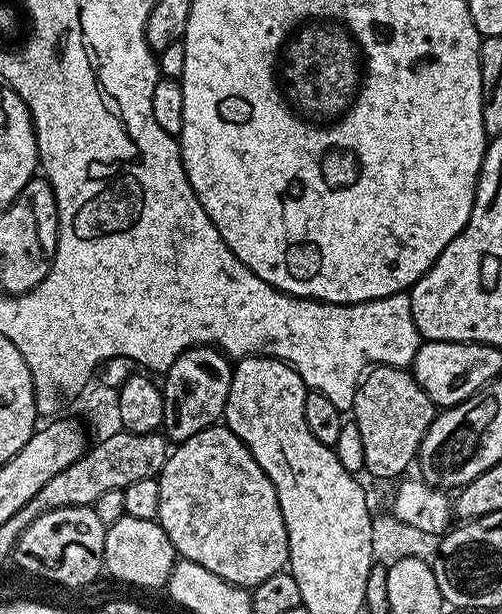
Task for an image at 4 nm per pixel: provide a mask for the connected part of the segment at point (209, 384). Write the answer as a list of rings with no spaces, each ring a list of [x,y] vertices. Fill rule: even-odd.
[[[196,345],[193,349],[184,350],[176,359],[176,363],[172,363],[172,367],[166,370],[164,374],[166,382],[163,380],[160,385],[162,398],[164,399],[162,429],[165,436],[171,442],[181,443],[192,439],[192,435],[204,431],[210,425],[219,424],[226,412],[226,400],[228,399],[233,374],[231,358],[212,345]]]

